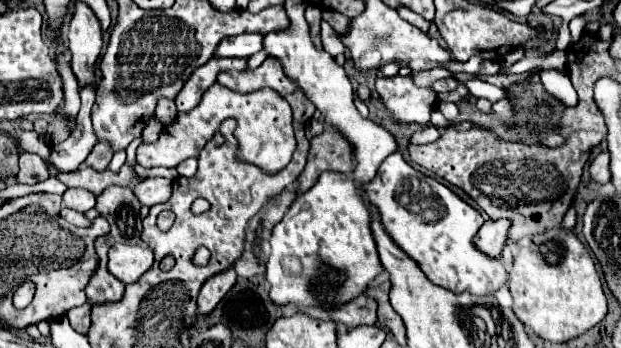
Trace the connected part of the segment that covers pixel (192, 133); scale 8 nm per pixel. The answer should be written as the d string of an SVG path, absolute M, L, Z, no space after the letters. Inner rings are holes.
M219 83L211 85L201 103L187 113L179 113L175 123L163 127L161 137L153 143L141 143L137 147L137 163L143 167L175 167L175 161L185 161L197 157L205 143L219 129L221 121L234 118L238 125L235 137L239 142L238 158L259 167L267 175L279 173L291 161L295 151L295 135L291 125L291 107L289 103L271 89L259 89L253 93L237 93Z

